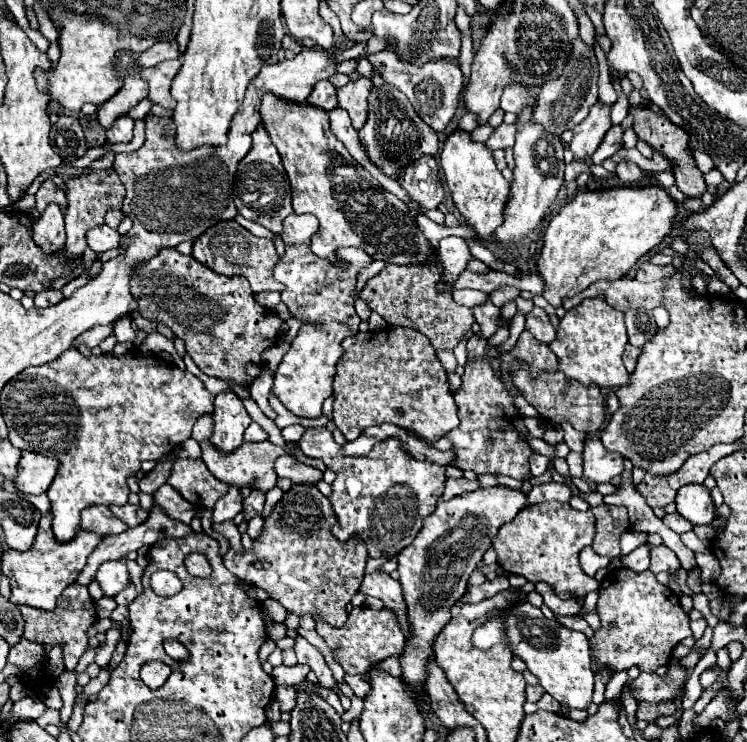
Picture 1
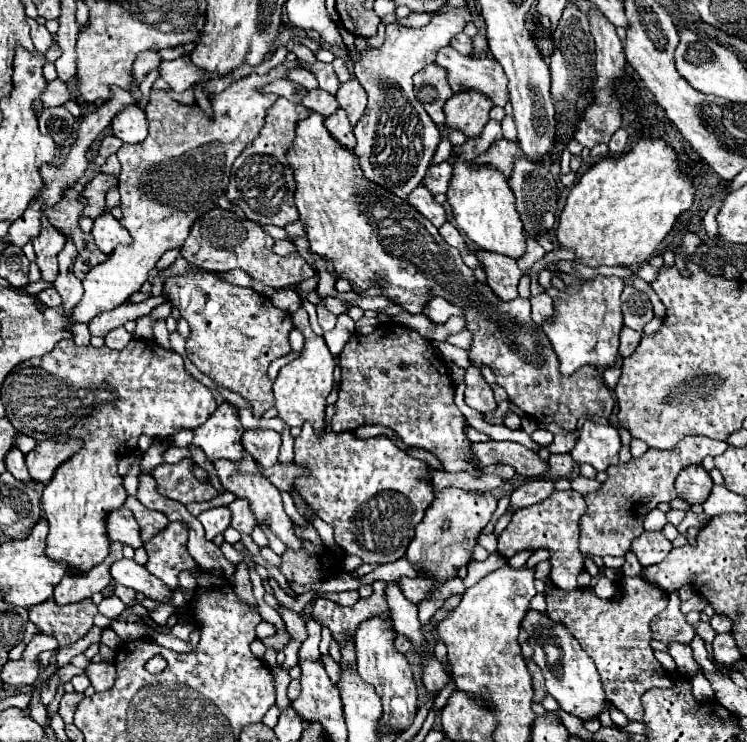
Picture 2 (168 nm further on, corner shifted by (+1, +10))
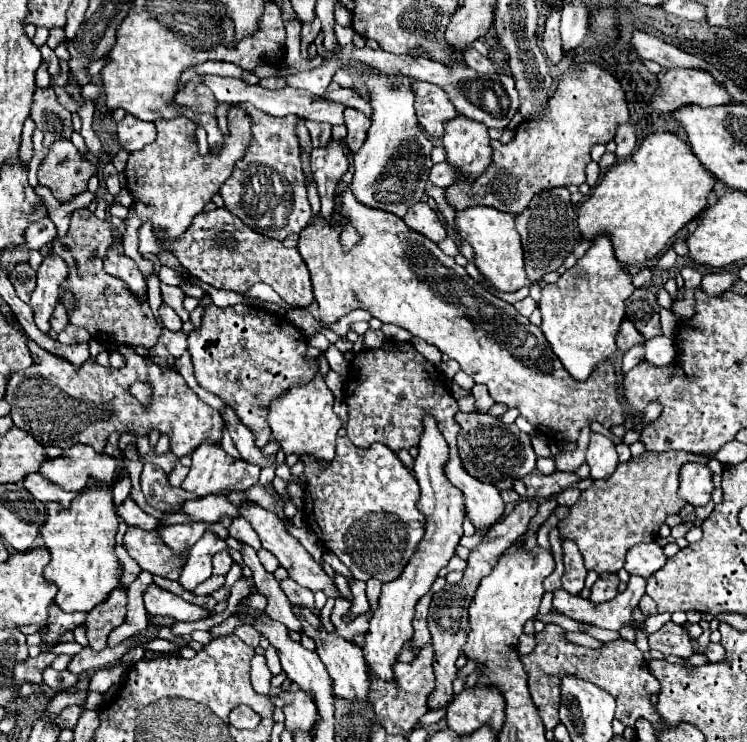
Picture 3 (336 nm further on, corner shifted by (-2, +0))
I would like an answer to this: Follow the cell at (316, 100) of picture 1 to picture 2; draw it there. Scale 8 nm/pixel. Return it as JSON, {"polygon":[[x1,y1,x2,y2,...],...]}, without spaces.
{"polygon":[[310,90,308,96,302,100,302,106,308,108,310,112,318,112,322,114,324,118,328,118,330,114,334,114,338,110,338,104,336,104,336,98,330,96,328,92,324,90]]}

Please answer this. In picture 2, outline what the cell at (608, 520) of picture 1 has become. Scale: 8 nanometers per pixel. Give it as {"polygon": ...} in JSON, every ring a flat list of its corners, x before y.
{"polygon":[[688,436,680,440,674,450,650,448,640,458,632,458,626,464,620,462,616,466,610,466,608,478,600,486,600,490,584,496,588,510,580,518,580,552,584,556,624,556,630,548,630,542,644,532,644,516,652,508,656,508,658,502,670,502,676,498,674,480,680,474,680,470,690,464,700,464,706,456,718,456,726,448,728,444,722,440]]}

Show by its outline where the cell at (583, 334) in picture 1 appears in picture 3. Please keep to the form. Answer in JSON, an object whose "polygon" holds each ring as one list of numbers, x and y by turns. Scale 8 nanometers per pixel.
{"polygon":[[599,236,573,268,561,274,555,284,545,284,541,290,541,330,565,370,575,380,587,380,601,362,615,356,615,338,621,320,625,318,625,298,633,290,631,276,617,262,607,236]]}

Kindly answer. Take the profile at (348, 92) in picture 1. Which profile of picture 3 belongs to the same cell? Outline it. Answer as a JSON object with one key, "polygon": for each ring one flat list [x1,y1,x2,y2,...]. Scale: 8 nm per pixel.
{"polygon":[[347,108,345,110,345,124,347,124,347,144,349,150,355,154,361,144,365,142,365,132,371,124,371,120,357,108]]}

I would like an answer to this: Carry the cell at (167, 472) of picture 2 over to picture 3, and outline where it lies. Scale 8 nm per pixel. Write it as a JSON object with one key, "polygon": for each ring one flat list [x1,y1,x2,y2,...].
{"polygon":[[145,462,143,466,141,490,145,494,147,504,163,514,173,514,177,512,177,508,181,508,181,504,185,504,185,500,197,498,197,496,189,496,189,492,185,492,183,488,171,486,167,474,151,462]]}

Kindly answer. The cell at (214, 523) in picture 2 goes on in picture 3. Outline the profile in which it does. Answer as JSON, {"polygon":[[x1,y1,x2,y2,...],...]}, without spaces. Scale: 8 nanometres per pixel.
{"polygon":[[205,532,205,536,201,536,201,540,197,540,197,544,193,548,189,548,189,560,181,572,179,584,185,590,193,590,197,584,205,582,211,576,211,558,213,554,225,550,227,544,223,540,217,540,217,536,213,536,213,532]]}

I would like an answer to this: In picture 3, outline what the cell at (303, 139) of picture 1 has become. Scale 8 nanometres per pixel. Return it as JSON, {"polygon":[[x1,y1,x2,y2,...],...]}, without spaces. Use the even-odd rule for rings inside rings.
{"polygon":[[349,186,341,194,335,194,335,200,343,202,339,210,339,224,333,224,333,220,321,220,321,216,315,214,313,226,301,230,297,246,311,272,313,294,323,322,337,322,351,310,363,308,385,324,395,324,409,330,415,338,435,344,443,354,457,360,477,384,485,384,489,388,495,402,509,408,519,408,521,416,527,418,537,432,547,432,549,440,557,440,559,436,561,442,575,442,581,428,589,426,591,422,601,422,605,428,625,422,625,406,617,396,617,376,609,362,599,364,597,372,593,372,585,382,573,380,549,348,541,328,531,324,529,318,517,314,513,304,503,302,479,286,471,276,467,276,465,268,459,266,455,258,443,254,435,242,419,236,419,232,413,232,399,216,357,202],[345,224,357,228,357,234,361,236,361,240,349,252,341,248,341,228,345,228]]}

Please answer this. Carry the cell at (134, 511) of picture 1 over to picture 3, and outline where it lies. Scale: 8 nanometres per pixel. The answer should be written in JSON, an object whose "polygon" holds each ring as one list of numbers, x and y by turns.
{"polygon":[[175,524,175,526,161,526,157,528,157,536,161,536,161,542,173,550,175,554,189,550,201,536,205,530,215,532,219,538,227,538,227,528,217,524]]}

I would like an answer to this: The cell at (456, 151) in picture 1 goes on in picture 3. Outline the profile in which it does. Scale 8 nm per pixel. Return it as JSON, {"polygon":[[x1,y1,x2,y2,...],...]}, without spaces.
{"polygon":[[473,206,465,210,455,210,455,228,459,236,473,246,475,266,487,282,505,292,515,292,517,288,531,286,525,276,525,258,519,232,515,228,515,216,509,216,509,212,497,212,495,208]]}

